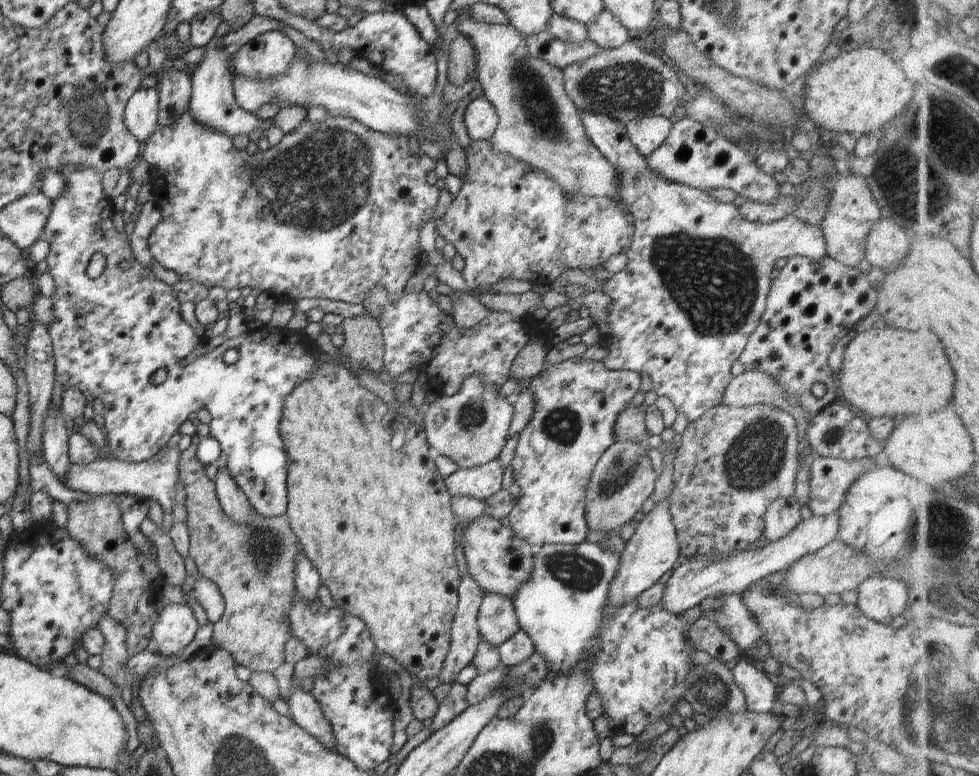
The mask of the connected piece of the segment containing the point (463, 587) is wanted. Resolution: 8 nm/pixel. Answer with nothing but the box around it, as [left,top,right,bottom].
[440,574,485,683]

